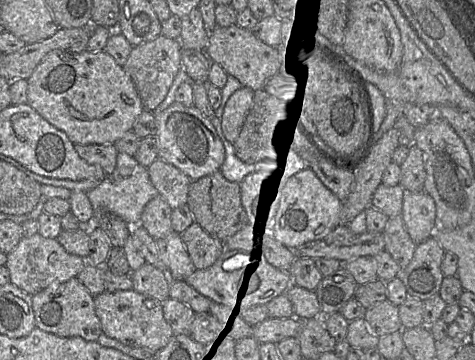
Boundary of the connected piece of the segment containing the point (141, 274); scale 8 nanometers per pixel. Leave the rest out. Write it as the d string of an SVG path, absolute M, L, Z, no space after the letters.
M146 262L138 270L132 271L133 289L145 296L164 302L170 297L170 277L163 268Z

